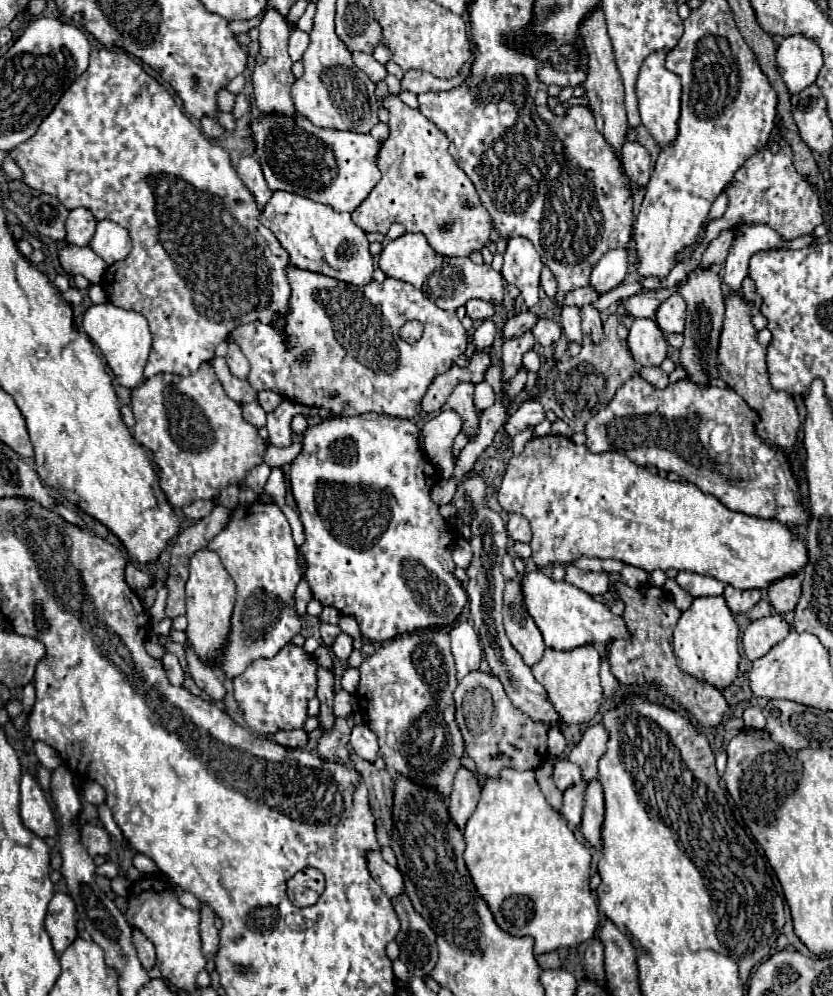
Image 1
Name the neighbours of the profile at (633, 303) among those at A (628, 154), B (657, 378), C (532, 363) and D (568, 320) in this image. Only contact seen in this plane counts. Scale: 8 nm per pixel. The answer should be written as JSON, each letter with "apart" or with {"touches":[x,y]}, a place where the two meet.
{"A":"apart","B":"apart","C":"apart","D":"apart"}

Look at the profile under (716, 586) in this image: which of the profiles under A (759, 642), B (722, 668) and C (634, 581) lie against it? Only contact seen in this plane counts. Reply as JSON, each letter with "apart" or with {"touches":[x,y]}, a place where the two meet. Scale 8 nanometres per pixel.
{"A":"apart","B":{"touches":[708,596]},"C":"apart"}

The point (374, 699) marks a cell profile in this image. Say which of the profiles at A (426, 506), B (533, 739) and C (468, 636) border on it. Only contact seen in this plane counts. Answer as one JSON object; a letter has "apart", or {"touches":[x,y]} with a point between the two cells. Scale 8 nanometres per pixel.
{"A":{"touches":[411,631]},"B":{"touches":[454,718]},"C":{"touches":[452,655]}}

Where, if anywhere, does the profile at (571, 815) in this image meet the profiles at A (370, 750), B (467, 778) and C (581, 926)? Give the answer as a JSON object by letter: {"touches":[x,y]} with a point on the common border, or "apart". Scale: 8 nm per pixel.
{"A":"apart","B":"apart","C":{"touches":[566,821]}}

